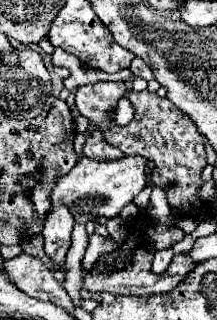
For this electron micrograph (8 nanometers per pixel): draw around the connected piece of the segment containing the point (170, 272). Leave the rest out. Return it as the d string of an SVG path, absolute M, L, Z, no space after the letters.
M140 247L133 256L133 264L129 264L129 268L121 270L121 272L113 272L113 274L87 274L83 280L83 290L91 292L91 294L101 294L101 292L109 292L115 296L153 296L153 294L167 294L171 290L177 288L177 284L197 266L197 262L191 256L185 254L175 254L173 262L169 264L169 268L163 274L153 274L151 264L153 260L153 252L148 251L146 247Z

